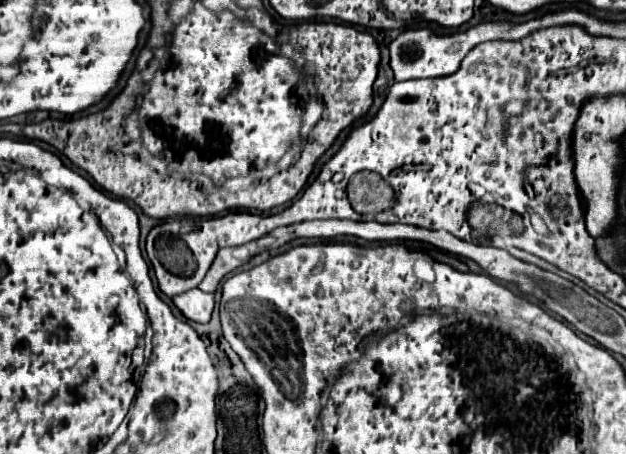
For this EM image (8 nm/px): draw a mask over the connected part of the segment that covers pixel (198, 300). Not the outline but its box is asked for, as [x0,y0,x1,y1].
[172,289,214,323]

